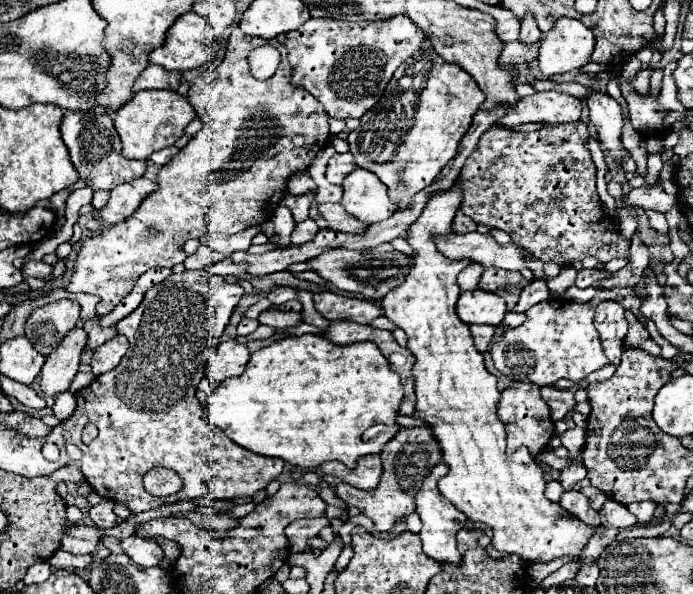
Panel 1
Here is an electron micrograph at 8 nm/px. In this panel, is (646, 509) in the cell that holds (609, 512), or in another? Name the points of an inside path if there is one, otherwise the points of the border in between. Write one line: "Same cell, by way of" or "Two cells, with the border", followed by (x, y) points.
Two cells, with the border (627, 506), (627, 509), (637, 518), (638, 522)

